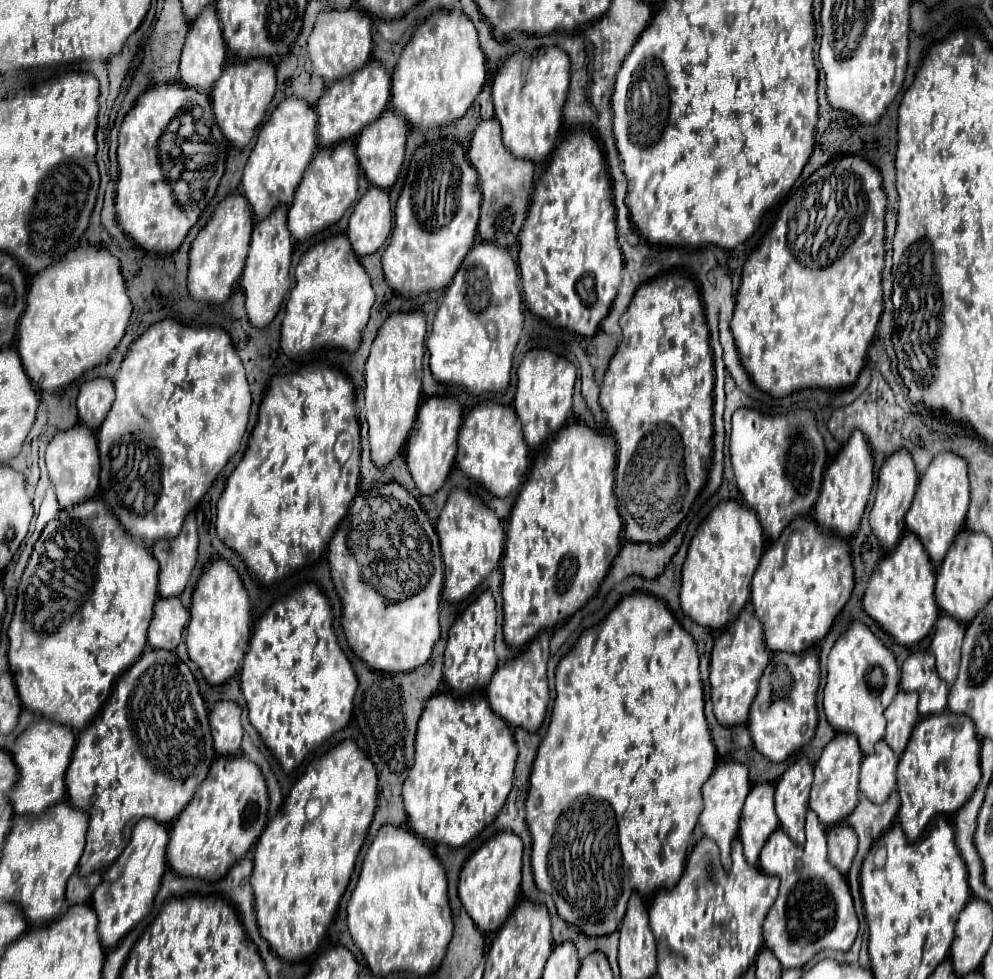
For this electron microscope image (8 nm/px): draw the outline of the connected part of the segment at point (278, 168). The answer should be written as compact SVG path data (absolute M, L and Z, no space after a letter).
M283 98L259 130L257 144L243 172L243 196L251 204L251 210L257 220L267 218L267 214L271 214L271 210L279 202L291 204L295 186L299 184L317 148L317 114L313 106L309 102L303 102L303 98Z

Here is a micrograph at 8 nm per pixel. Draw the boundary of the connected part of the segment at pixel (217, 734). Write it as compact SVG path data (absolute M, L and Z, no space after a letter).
M221 700L209 712L209 726L215 742L215 750L223 756L241 752L241 708L237 702Z

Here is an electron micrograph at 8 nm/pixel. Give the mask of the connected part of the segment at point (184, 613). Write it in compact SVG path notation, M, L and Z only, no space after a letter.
M157 598L153 606L153 618L147 632L151 648L175 650L181 642L181 632L189 620L189 610L179 598Z

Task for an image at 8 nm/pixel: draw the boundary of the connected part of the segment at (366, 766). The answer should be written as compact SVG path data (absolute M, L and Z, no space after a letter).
M343 740L309 764L309 770L291 788L277 816L263 830L253 854L251 886L255 892L259 930L263 938L269 942L271 950L275 950L275 954L279 954L279 958L283 958L285 962L299 962L301 958L313 954L319 948L325 930L337 910L337 904L349 884L357 854L363 846L365 834L373 820L375 806L375 766L367 758L367 754L359 750L355 740Z

